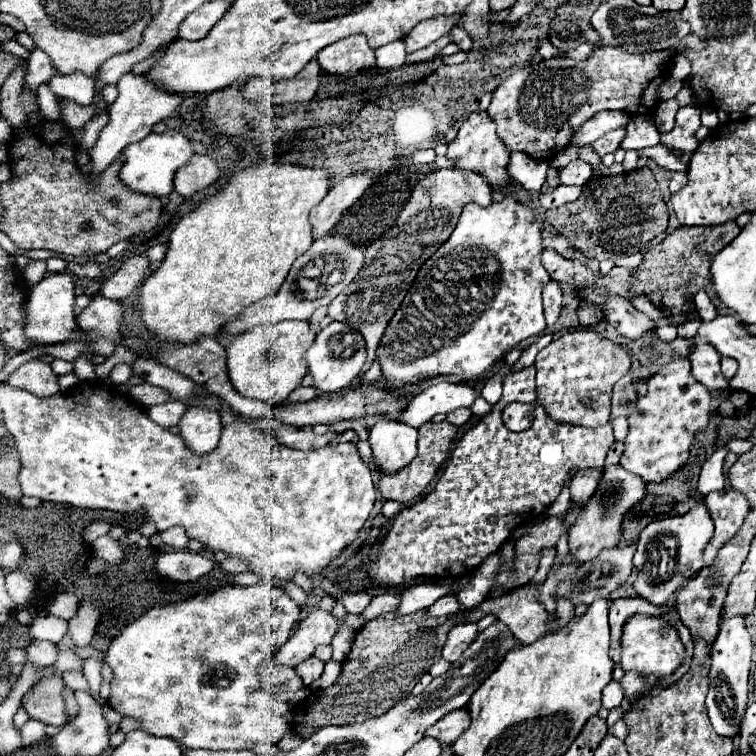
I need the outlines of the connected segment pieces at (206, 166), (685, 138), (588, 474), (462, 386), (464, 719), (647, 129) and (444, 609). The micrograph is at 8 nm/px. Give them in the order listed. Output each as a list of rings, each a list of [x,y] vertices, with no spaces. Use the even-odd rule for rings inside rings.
[[[195,156],[175,176],[175,190],[183,198],[191,198],[195,192],[209,188],[219,180],[217,162],[211,156]]]
[[[693,105],[681,107],[677,112],[677,122],[675,128],[667,134],[661,134],[661,144],[681,150],[681,152],[693,152],[697,148],[697,138],[695,132],[701,126],[701,110]]]
[[[585,468],[581,470],[573,480],[571,480],[571,502],[577,502],[577,504],[585,504],[585,500],[589,500],[599,482],[601,482],[601,476],[603,476],[603,468]]]
[[[437,382],[413,398],[403,420],[413,428],[429,422],[435,414],[449,414],[457,408],[471,408],[477,392],[471,382]]]
[[[465,708],[451,712],[449,716],[445,716],[441,722],[437,722],[435,726],[431,726],[425,736],[433,736],[437,740],[441,740],[441,744],[453,744],[467,728],[469,728],[471,720]]]
[[[635,114],[631,116],[627,128],[625,128],[625,138],[621,140],[623,150],[643,150],[657,146],[659,144],[659,132],[655,128],[655,122],[651,116],[645,114]]]
[[[447,594],[443,598],[439,598],[433,606],[429,606],[429,614],[431,616],[447,616],[447,614],[453,614],[457,612],[461,606],[459,606],[459,600],[455,594]]]

